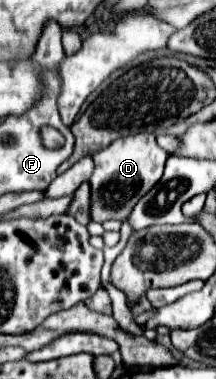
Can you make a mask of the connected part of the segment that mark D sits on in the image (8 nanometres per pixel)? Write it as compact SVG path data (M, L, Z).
M138 133L116 139L106 149L94 153L92 159L96 167L90 177L90 219L104 223L108 219L124 221L130 215L134 201L146 195L160 181L168 153L156 145L152 133Z

